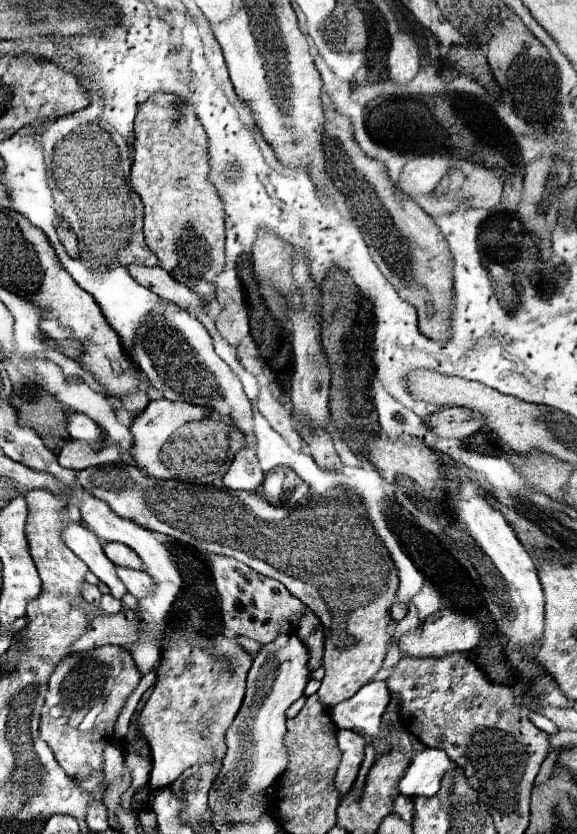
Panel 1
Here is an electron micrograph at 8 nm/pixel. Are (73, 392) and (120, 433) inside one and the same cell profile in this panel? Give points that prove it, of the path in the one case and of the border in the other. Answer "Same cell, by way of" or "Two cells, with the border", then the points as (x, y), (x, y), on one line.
Same cell, by way of (98, 410)

